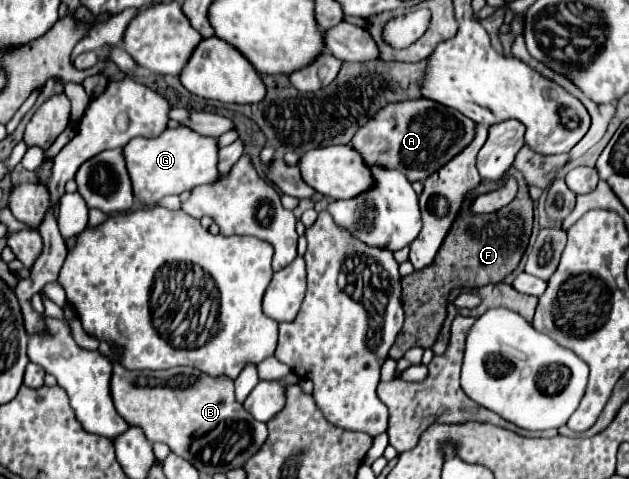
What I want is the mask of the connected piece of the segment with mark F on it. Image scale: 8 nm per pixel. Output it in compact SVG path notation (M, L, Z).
M518 176L518 196L504 208L492 212L492 214L474 214L470 210L470 204L478 194L492 192L498 186L492 186L490 182L482 180L482 186L468 194L468 198L462 204L462 210L458 218L454 220L440 252L436 254L436 260L426 266L424 270L414 270L412 274L402 278L402 304L404 304L404 326L390 348L390 358L398 360L404 356L406 350L412 346L432 348L432 344L438 338L438 332L442 328L442 322L446 318L446 306L448 306L448 294L454 288L480 288L486 284L502 282L508 274L512 274L520 258L528 246L528 238L532 232L534 222L534 202L528 194L528 186L522 176Z

